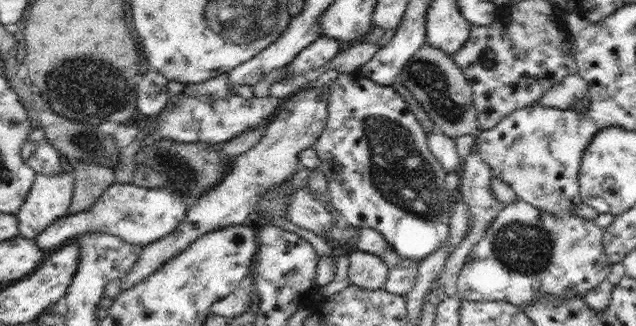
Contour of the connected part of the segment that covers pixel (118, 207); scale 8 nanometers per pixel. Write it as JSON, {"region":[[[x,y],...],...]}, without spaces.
{"region":[[[133,182],[126,184],[113,183],[96,199],[93,206],[80,213],[66,214],[54,223],[48,225],[45,231],[40,231],[35,242],[45,251],[58,247],[68,239],[79,237],[86,233],[108,233],[124,242],[147,246],[158,239],[169,235],[186,217],[189,202],[184,194],[170,190],[170,187],[141,188]]]}

